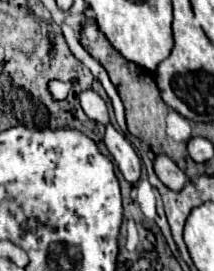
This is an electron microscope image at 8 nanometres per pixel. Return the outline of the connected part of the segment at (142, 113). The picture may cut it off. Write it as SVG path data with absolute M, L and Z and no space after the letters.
M87 17L85 27L83 27L83 31L81 31L81 45L83 45L85 49L89 49L89 53L91 53L95 59L99 59L99 57L97 57L99 53L103 53L103 51L107 53L107 55L101 55L99 63L107 69L107 73L109 73L109 77L111 77L111 83L117 87L119 97L121 97L121 101L123 101L123 105L125 105L127 129L129 129L131 135L139 137L143 143L147 143L147 145L153 149L155 141L165 133L165 117L167 117L167 113L169 113L169 107L161 101L161 95L159 95L157 87L153 85L153 77L151 77L151 73L149 73L147 69L141 69L139 65L127 61L117 49L107 49L107 47L111 47L111 45L105 41L105 37L103 37L101 33L97 33L97 37L93 37L93 39L87 37L87 27L91 27L93 23L95 23L95 19Z

